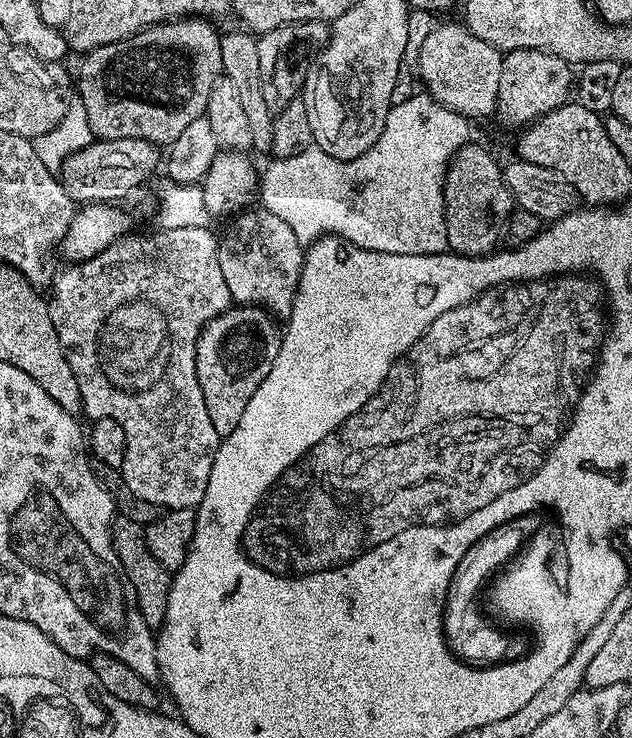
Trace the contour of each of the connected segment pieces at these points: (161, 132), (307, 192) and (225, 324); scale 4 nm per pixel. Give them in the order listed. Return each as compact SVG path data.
M185 18L182 20L169 20L166 24L156 24L153 28L146 28L144 31L132 37L131 40L123 40L117 44L107 44L96 48L93 52L87 53L80 64L80 80L78 76L78 98L86 110L86 118L90 122L90 130L93 137L102 140L117 140L118 138L142 138L146 142L157 146L170 146L194 122L198 117L205 115L208 111L210 94L214 90L216 81L221 79L224 67L222 66L222 50L220 49L221 33L211 28L209 21L204 18Z
M419 95L408 96L405 100L397 99L393 103L392 109L386 114L386 126L382 126L382 134L378 134L378 142L374 142L374 146L370 146L370 150L366 150L366 154L362 154L358 158L353 160L330 158L330 154L313 146L302 150L302 154L294 154L294 158L273 159L272 165L265 172L263 169L258 180L258 200L264 203L261 204L263 211L282 218L282 222L286 222L286 226L290 226L290 230L294 230L294 238L298 238L298 242L302 246L312 244L325 234L331 234L348 240L354 248L365 248L386 254L438 254L449 251L448 239L446 238L446 218L444 217L444 175L448 173L448 165L456 157L457 150L463 144L469 143L468 124L470 124L470 120L469 117L459 116L454 110L437 104L436 99L432 96Z
M232 306L200 331L196 343L198 386L202 386L202 398L206 398L206 414L210 414L210 423L221 438L238 426L254 390L262 386L262 378L270 374L274 358L278 358L282 332L275 323L262 308Z

